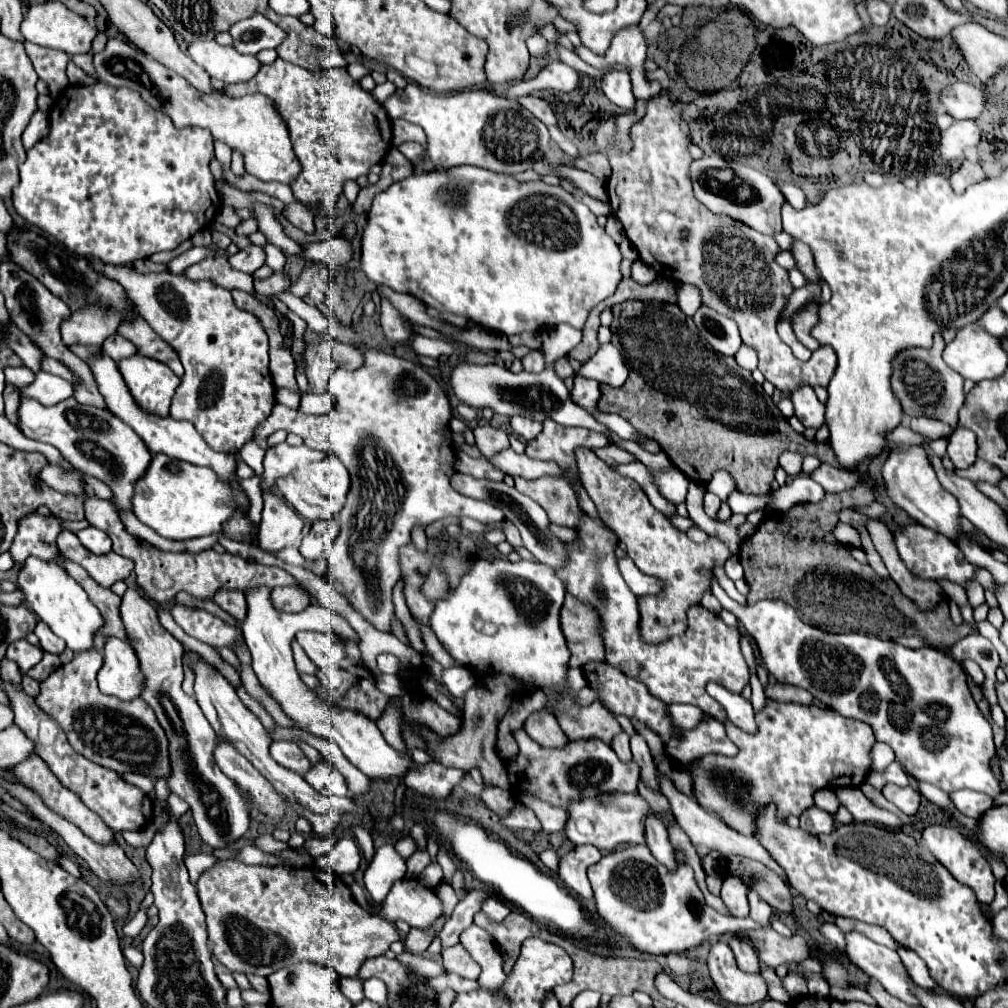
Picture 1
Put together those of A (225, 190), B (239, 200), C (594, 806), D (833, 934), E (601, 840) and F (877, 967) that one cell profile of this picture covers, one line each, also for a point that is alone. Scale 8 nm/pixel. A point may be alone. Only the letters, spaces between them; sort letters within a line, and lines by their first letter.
A B
C E
D
F

